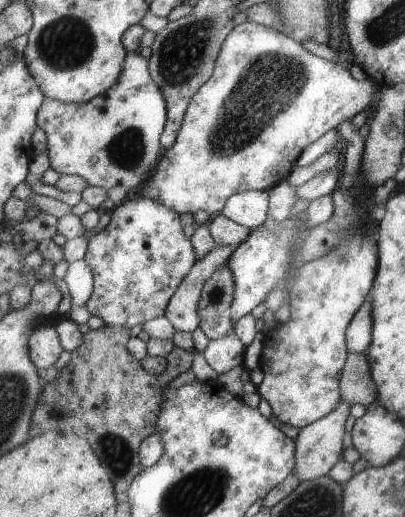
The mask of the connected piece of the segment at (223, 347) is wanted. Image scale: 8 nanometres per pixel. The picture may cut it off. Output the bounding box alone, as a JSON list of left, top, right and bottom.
[203,329,247,379]

